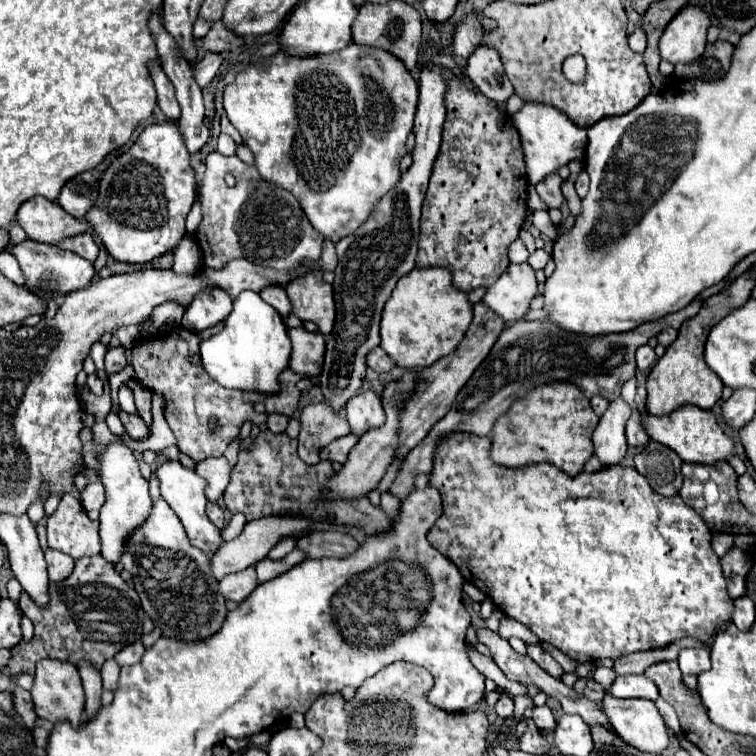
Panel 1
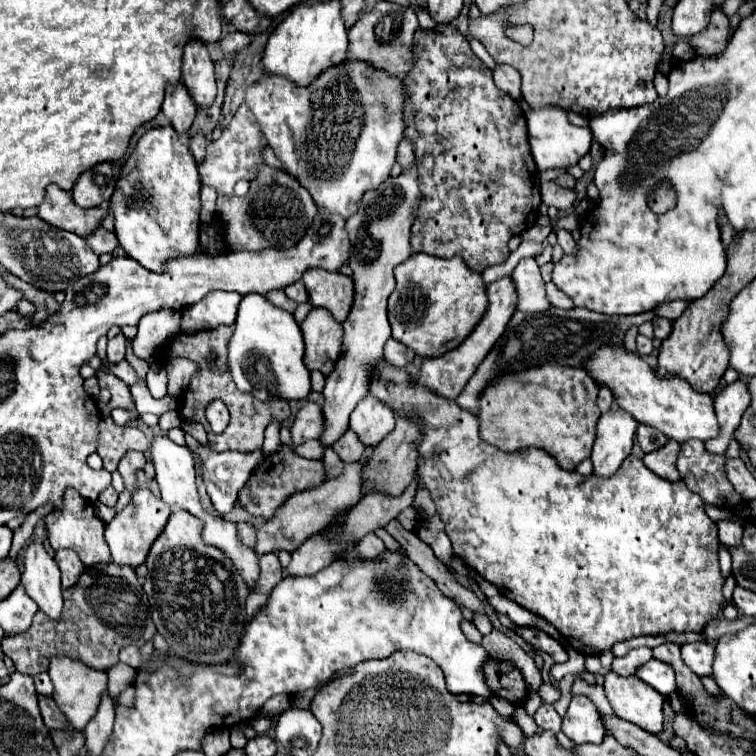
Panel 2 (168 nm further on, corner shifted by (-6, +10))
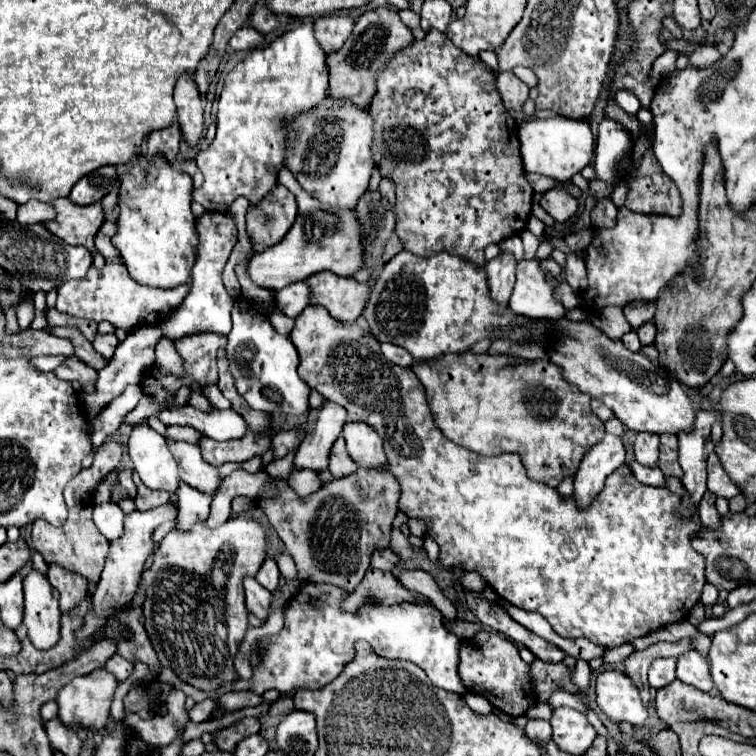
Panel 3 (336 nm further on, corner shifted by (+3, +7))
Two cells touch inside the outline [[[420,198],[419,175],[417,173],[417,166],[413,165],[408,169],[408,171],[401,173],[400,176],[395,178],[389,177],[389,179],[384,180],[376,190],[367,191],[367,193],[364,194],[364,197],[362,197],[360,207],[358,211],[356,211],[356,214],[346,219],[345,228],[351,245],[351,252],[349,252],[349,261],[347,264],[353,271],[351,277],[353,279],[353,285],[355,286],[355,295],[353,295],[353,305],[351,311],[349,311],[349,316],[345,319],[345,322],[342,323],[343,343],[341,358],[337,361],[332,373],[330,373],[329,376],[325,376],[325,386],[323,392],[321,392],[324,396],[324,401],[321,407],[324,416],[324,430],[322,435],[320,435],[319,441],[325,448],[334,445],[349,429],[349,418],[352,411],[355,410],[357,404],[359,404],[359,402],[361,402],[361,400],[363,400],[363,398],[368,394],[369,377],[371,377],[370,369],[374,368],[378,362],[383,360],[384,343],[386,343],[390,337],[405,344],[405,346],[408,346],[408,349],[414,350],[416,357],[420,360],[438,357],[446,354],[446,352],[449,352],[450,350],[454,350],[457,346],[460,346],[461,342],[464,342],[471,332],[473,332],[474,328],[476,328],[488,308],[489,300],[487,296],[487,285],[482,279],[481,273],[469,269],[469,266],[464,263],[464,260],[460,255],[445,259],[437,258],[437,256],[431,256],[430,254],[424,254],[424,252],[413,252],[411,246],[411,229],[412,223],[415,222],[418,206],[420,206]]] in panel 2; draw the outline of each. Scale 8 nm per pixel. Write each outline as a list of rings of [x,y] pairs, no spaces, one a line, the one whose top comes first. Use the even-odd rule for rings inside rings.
[[[413,165],[408,171],[404,171],[400,176],[384,180],[376,190],[367,191],[362,197],[362,201],[356,214],[346,219],[345,228],[351,245],[349,252],[348,266],[353,271],[351,276],[355,286],[353,295],[353,305],[349,316],[342,323],[343,343],[341,358],[329,376],[325,376],[325,386],[323,388],[323,404],[321,407],[324,416],[324,430],[320,435],[320,443],[325,448],[334,445],[337,440],[349,429],[349,418],[357,404],[368,394],[370,369],[374,368],[378,362],[383,360],[384,343],[391,337],[391,326],[387,315],[389,297],[395,287],[394,267],[399,266],[413,254],[411,246],[412,223],[415,222],[416,212],[420,206],[420,188],[417,166]]]
[[[413,252],[411,257],[394,267],[393,273],[395,287],[387,307],[391,337],[414,350],[420,360],[441,356],[460,346],[476,328],[488,308],[487,285],[481,273],[469,269],[460,255],[445,259],[424,252]]]

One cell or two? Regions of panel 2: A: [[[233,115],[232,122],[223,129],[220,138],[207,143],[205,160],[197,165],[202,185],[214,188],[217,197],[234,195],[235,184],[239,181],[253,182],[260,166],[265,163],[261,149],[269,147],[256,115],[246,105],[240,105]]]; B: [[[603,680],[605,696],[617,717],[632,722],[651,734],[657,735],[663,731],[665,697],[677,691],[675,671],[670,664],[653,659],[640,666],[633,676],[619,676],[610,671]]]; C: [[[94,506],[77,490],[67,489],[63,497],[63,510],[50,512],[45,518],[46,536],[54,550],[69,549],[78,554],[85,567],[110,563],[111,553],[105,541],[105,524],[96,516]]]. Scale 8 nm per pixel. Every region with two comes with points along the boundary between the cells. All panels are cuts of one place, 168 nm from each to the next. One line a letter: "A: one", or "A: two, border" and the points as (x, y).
A: one
B: two, border (635, 676), (643, 679), (665, 696)
C: one

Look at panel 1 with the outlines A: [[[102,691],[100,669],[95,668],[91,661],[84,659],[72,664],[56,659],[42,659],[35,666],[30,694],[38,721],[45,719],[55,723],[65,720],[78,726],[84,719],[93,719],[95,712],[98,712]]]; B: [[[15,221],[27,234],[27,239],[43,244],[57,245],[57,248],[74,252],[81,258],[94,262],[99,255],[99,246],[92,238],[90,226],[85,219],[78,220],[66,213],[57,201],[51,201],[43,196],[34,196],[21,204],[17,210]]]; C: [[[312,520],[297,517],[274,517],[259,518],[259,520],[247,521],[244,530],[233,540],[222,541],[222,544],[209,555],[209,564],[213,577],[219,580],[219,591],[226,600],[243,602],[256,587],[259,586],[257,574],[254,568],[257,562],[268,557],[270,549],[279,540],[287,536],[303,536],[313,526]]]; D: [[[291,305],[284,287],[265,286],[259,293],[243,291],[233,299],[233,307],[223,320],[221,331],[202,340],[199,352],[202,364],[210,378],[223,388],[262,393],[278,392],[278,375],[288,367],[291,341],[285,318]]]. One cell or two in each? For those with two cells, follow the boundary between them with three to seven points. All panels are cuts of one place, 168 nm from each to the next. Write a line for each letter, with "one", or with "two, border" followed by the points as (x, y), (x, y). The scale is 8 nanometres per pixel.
A: two, border (75, 664), (84, 692), (84, 718)
B: two, border (89, 230), (81, 234), (67, 236), (56, 244)
C: two, border (253, 567), (249, 566), (239, 571), (228, 573), (219, 580)
D: two, border (259, 293), (271, 306), (284, 319)

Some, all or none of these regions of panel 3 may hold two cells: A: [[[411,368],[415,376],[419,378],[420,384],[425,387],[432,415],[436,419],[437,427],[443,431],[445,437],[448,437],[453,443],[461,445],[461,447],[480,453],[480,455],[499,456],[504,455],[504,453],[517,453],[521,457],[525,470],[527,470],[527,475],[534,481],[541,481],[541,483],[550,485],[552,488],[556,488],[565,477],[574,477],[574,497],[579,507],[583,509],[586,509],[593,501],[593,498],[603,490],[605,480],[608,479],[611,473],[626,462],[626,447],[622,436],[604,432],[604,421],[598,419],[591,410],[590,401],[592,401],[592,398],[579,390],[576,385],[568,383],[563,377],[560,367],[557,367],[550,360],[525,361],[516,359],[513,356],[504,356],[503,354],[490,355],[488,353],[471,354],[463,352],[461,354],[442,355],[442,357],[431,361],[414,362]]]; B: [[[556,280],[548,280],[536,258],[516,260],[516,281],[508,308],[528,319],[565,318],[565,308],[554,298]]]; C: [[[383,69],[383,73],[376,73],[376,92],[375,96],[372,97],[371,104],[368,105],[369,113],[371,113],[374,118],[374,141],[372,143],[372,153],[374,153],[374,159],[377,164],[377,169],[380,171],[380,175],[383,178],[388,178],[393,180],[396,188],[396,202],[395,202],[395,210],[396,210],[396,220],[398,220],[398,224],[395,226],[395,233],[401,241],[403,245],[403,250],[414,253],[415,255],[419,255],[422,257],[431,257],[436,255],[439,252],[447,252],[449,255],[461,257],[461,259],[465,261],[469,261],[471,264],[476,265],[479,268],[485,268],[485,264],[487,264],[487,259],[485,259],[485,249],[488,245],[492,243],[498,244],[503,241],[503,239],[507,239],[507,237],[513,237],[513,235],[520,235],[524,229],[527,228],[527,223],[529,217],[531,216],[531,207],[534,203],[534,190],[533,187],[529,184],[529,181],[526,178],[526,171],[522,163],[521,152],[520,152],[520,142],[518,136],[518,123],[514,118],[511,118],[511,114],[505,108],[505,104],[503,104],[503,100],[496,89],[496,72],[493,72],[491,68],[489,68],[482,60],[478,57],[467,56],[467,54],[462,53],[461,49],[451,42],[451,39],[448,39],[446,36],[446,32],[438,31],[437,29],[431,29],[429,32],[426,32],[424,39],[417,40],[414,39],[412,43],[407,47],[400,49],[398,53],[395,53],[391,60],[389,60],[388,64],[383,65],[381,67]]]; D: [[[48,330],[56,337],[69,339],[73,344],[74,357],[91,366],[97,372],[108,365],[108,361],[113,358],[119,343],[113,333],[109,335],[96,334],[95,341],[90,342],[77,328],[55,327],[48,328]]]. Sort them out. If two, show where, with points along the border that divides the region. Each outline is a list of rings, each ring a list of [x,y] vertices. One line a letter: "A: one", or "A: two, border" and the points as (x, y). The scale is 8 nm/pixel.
A: two, border (604, 432), (602, 437), (583, 454), (573, 473), (574, 476)
B: one
C: one
D: two, border (92, 342), (92, 346), (107, 362)

